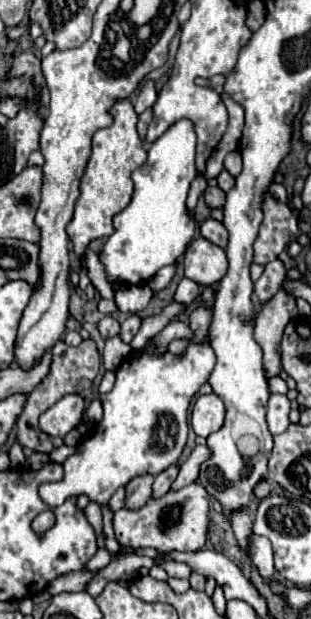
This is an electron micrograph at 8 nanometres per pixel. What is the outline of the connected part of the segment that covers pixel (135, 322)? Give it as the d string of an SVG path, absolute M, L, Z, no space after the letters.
M131 314L131 316L121 324L121 334L119 334L119 338L121 338L125 344L129 344L131 338L137 334L139 328L141 328L141 316Z

